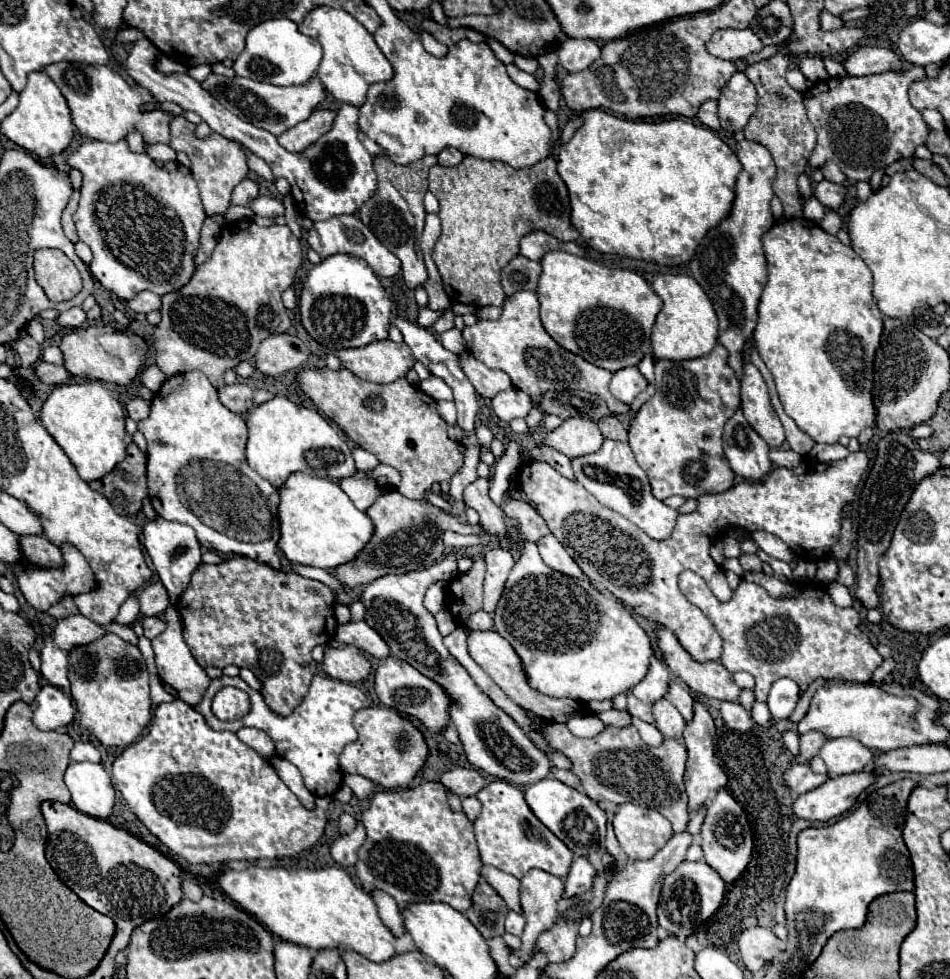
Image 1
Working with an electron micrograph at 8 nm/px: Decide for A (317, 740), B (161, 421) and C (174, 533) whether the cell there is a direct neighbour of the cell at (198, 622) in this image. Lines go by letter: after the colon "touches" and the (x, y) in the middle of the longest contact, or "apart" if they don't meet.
A: touches (296, 705)
B: touches (255, 559)
C: touches (188, 583)

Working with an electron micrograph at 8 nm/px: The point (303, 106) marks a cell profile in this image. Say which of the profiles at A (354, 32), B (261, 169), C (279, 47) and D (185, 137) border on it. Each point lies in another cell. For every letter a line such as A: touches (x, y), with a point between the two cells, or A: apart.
A: touches (321, 83)
B: apart
C: touches (274, 84)
D: apart

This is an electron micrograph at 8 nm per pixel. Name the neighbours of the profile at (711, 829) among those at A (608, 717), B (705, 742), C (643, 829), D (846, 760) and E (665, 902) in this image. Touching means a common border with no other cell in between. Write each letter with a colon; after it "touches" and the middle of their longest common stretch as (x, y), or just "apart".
A: apart
B: touches (714, 793)
C: apart
D: apart
E: touches (716, 872)

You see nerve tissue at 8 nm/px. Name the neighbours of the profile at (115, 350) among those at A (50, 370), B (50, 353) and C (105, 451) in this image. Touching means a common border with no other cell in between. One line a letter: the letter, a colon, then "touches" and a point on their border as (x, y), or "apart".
A: touches (66, 369)
B: touches (61, 351)
C: touches (98, 380)

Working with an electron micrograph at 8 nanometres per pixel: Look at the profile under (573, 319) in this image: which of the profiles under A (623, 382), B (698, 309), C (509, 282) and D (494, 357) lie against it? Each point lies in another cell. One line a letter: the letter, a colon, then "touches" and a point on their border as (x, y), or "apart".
A: touches (624, 367)
B: touches (656, 315)
C: touches (540, 276)
D: touches (563, 346)

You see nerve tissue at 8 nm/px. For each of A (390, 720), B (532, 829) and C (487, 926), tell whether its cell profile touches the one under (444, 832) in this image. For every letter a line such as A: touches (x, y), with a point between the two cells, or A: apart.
A: touches (394, 788)
B: touches (476, 843)
C: touches (472, 895)

